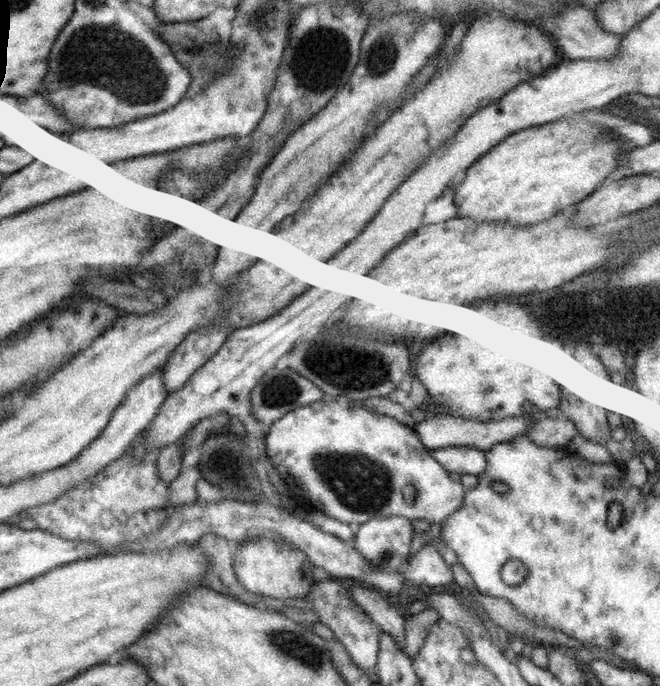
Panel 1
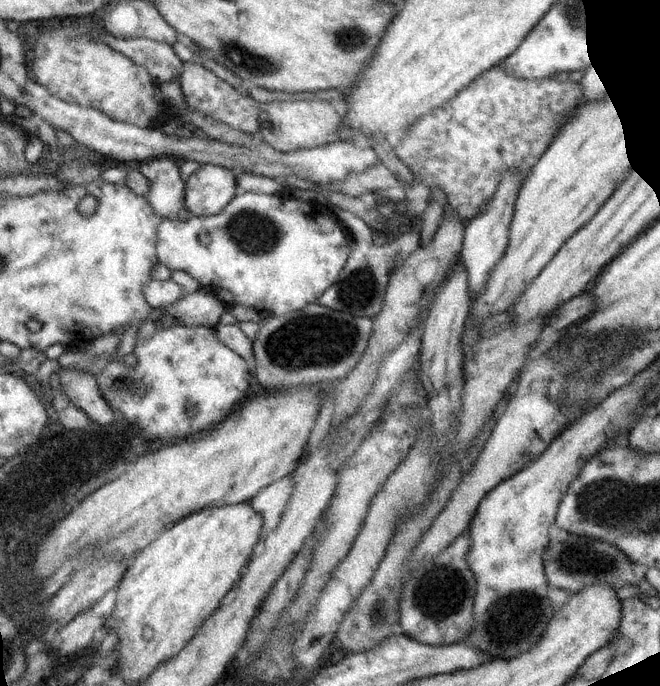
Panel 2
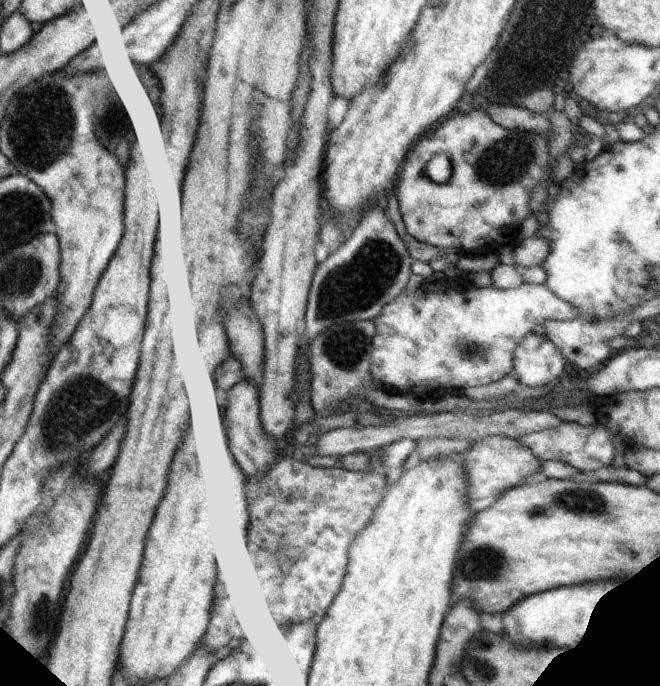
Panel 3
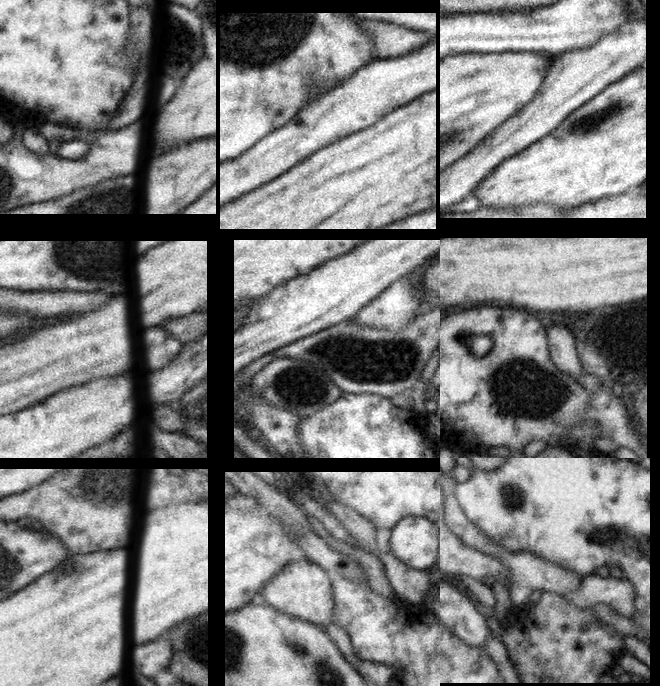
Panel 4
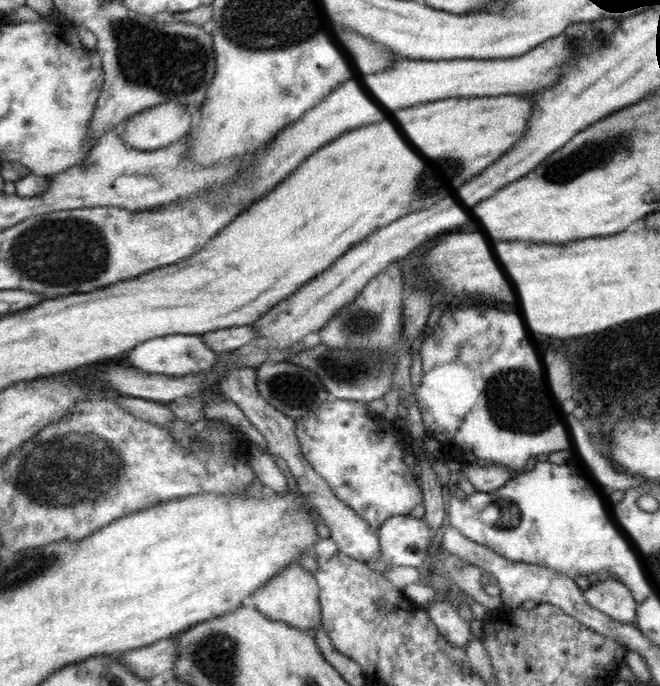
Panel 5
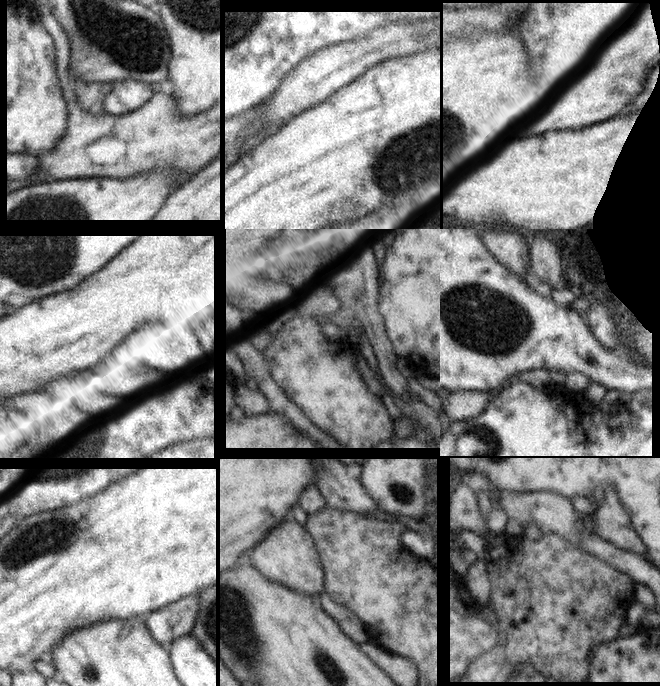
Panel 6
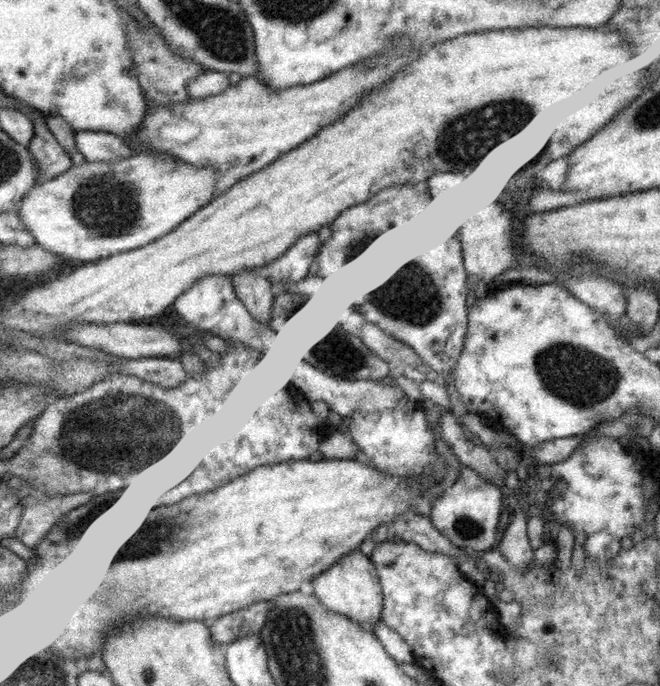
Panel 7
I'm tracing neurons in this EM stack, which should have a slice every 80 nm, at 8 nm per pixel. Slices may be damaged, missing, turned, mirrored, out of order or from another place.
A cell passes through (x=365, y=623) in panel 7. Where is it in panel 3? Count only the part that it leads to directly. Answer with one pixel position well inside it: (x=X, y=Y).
(x=495, y=465)

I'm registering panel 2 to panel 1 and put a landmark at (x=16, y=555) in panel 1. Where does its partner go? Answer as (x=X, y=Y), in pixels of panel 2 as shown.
(x=552, y=47)

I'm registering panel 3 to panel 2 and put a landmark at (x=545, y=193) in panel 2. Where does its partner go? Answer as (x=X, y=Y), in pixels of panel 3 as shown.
(x=198, y=527)

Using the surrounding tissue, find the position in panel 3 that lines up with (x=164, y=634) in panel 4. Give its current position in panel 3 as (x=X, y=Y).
(x=461, y=583)

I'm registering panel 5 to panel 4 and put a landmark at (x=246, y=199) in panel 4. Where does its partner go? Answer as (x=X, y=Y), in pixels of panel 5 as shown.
(x=254, y=212)

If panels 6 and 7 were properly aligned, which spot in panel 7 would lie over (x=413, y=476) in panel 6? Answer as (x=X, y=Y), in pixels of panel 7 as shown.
(x=476, y=509)

